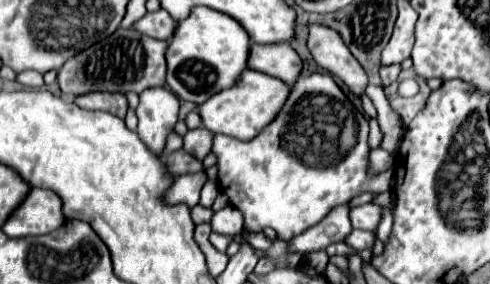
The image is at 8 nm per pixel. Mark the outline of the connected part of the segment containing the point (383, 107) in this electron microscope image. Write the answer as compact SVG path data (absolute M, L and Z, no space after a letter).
M368 84L366 94L372 98L372 102L374 102L376 110L378 110L378 122L380 122L380 128L384 132L382 148L386 148L390 154L396 154L398 148L400 148L400 140L402 140L402 134L404 134L404 126L402 126L400 118L392 112L392 108L390 108L390 104L388 104L382 88Z

